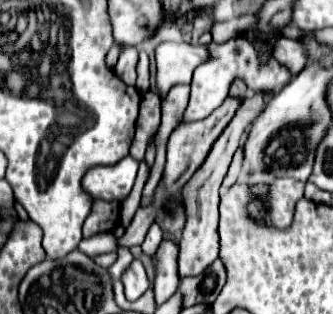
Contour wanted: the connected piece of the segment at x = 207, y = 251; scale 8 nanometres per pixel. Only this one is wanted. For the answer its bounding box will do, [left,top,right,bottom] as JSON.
[178,93,272,277]

